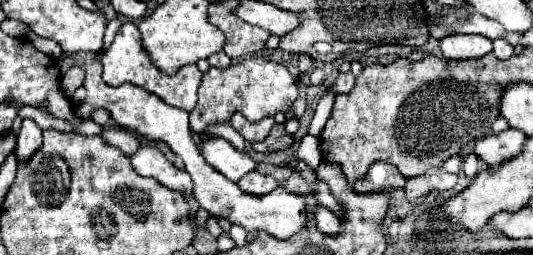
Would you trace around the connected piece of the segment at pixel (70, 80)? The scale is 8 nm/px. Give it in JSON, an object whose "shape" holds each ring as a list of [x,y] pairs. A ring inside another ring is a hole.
{"shape":[[[74,66],[66,76],[64,76],[64,86],[66,86],[66,96],[70,98],[74,94],[76,88],[80,88],[84,82],[84,68],[82,66]]]}

